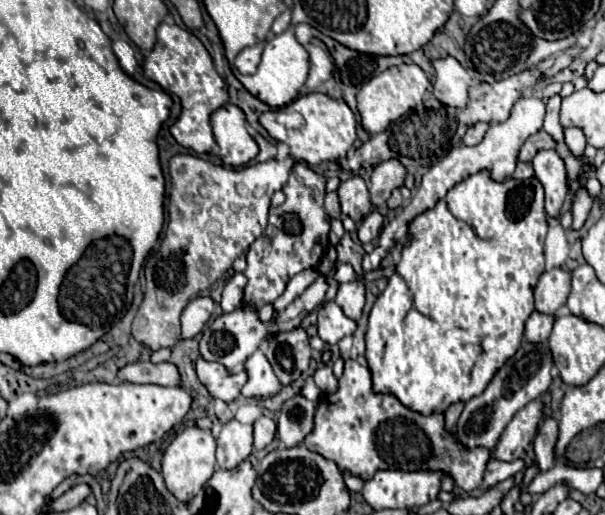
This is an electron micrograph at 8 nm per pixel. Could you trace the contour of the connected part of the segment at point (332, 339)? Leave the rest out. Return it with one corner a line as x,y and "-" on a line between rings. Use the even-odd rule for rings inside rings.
328,301
318,311
318,335
328,345
336,345
342,337
352,335
356,329
356,321
344,315
344,311
334,303

